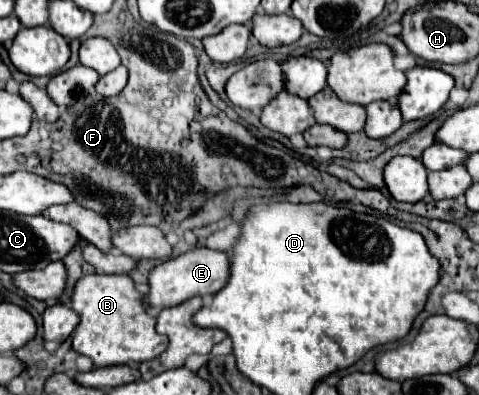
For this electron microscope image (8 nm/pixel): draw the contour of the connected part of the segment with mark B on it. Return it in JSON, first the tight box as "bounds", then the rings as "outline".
{"bounds":[71,275,169,367],"outline":[[[85,275],[75,285],[75,291],[71,297],[71,307],[81,317],[81,321],[73,333],[73,349],[81,355],[91,357],[97,367],[153,361],[167,349],[169,341],[165,339],[165,335],[159,335],[155,331],[155,317],[147,313],[143,295],[135,289],[135,283],[129,275]]]}

